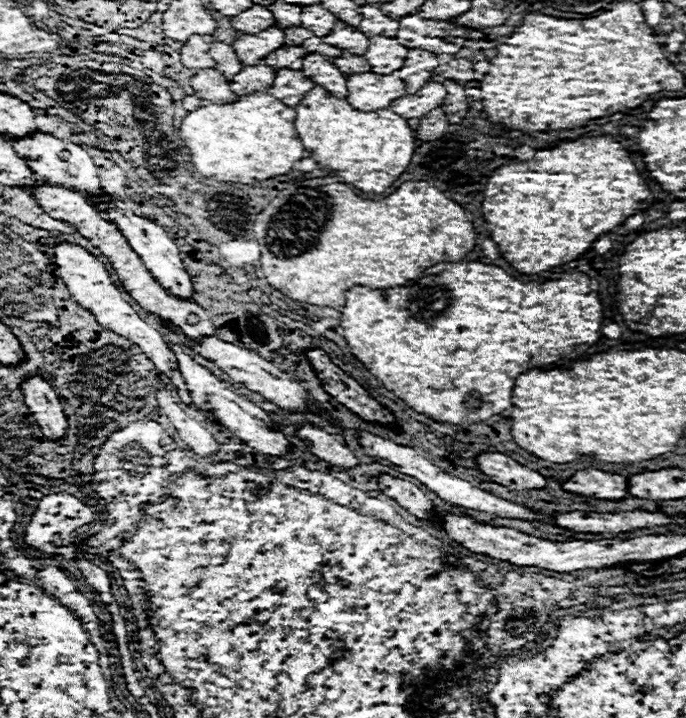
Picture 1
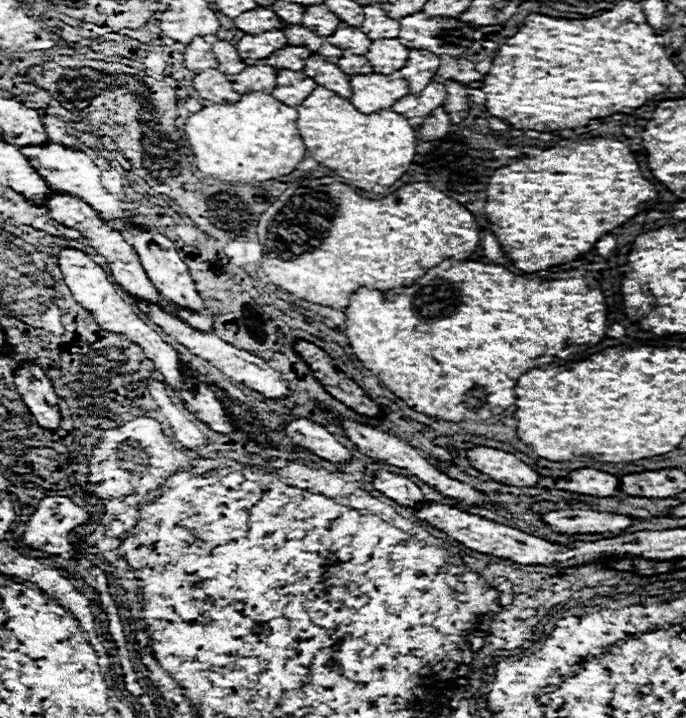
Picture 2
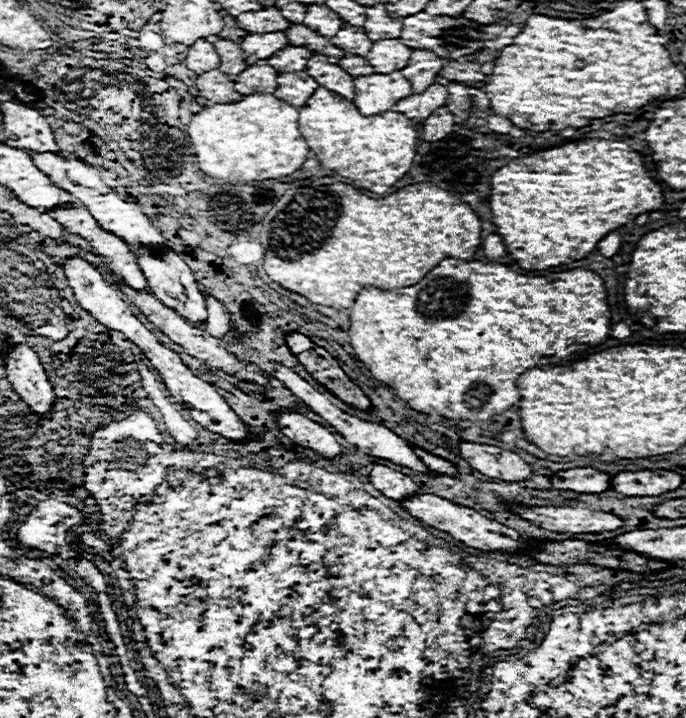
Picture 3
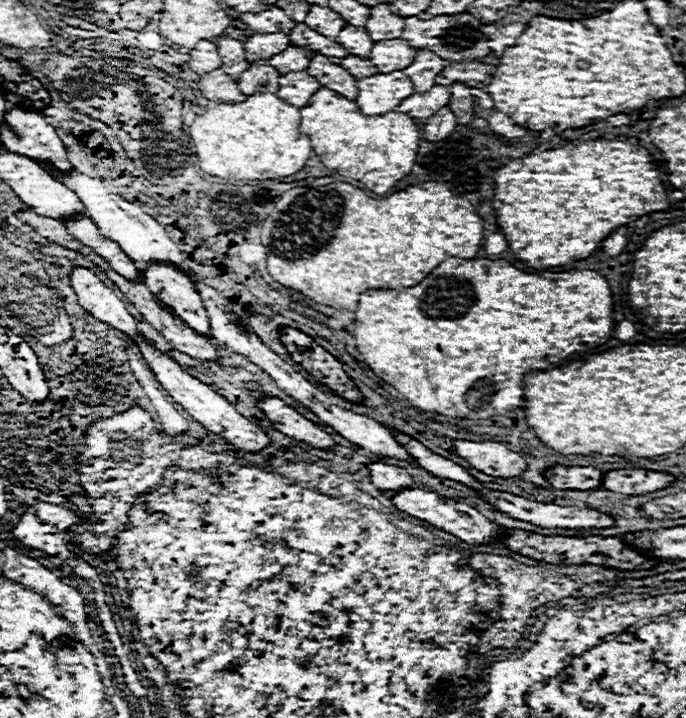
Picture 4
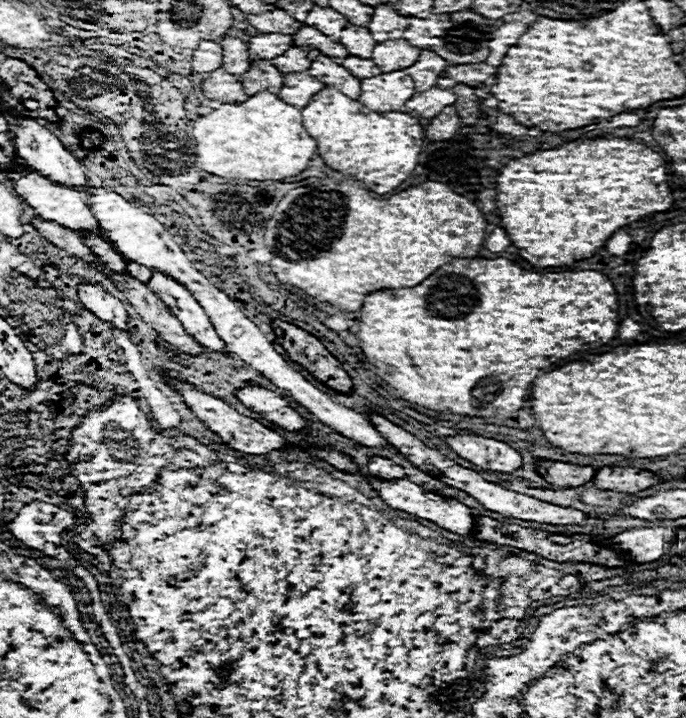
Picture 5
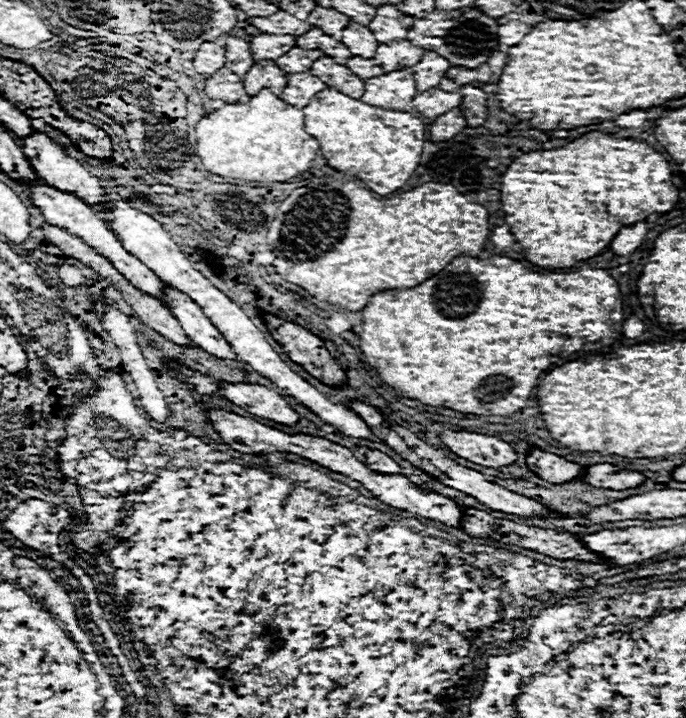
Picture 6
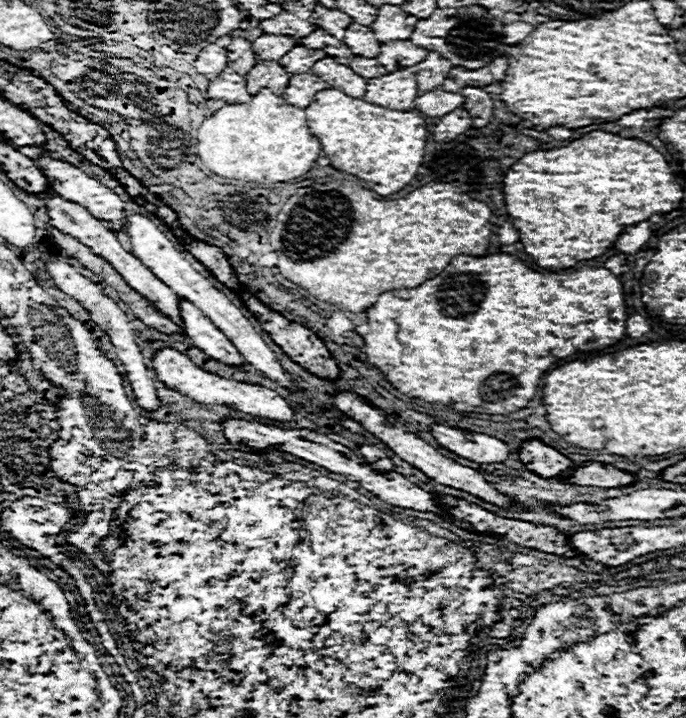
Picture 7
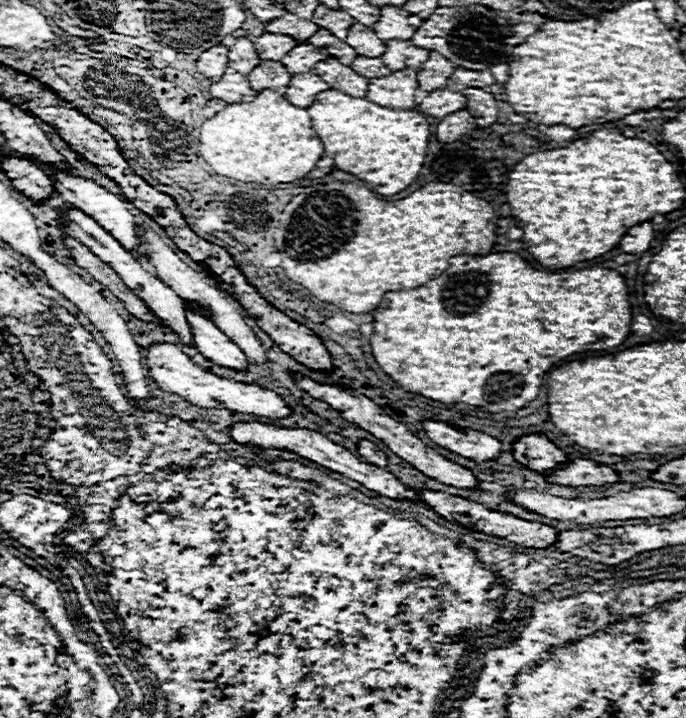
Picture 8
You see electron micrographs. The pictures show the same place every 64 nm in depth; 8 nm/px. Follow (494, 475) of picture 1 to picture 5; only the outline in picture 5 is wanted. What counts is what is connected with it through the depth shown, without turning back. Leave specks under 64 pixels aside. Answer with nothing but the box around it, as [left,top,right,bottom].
[448,436,522,474]

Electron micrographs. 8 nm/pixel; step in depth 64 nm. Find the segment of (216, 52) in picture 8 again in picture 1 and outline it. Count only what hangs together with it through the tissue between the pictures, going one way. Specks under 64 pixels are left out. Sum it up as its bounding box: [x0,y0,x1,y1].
[180,36,214,70]

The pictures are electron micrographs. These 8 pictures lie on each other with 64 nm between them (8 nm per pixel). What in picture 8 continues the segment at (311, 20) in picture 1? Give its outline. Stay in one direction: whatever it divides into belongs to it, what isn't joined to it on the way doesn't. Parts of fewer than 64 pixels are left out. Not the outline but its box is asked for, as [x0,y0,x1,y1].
[312,4,352,40]

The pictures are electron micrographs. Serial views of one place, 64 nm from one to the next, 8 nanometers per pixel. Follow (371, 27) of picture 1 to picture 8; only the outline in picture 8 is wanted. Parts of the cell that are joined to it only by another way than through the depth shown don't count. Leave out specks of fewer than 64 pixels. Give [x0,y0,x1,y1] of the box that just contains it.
[374,6,420,42]

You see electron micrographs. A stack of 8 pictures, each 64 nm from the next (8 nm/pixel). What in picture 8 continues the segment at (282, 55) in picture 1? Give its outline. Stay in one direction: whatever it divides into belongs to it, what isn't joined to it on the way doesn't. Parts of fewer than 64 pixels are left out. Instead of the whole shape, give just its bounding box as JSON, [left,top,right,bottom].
[280,44,330,74]

